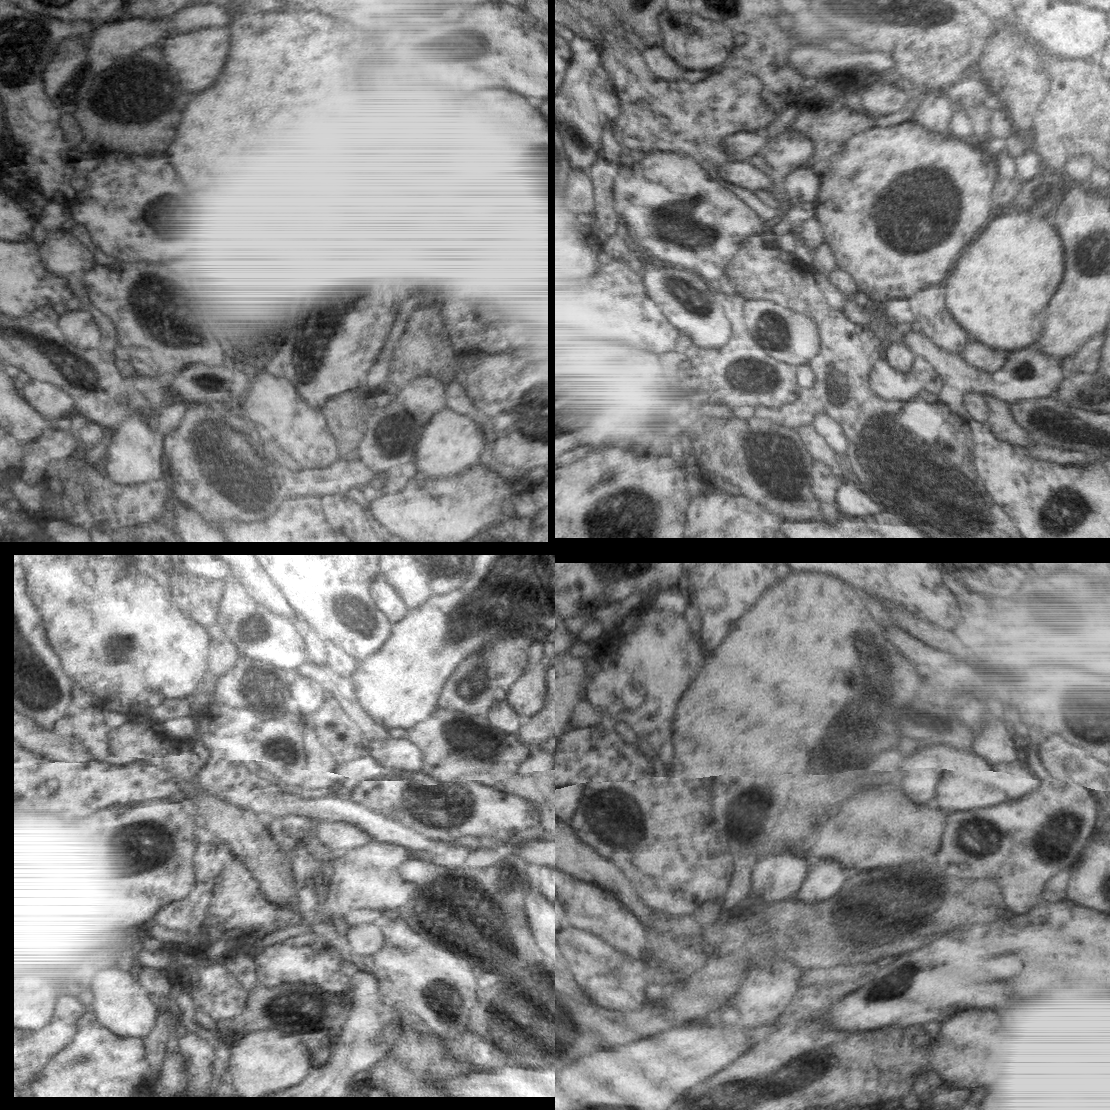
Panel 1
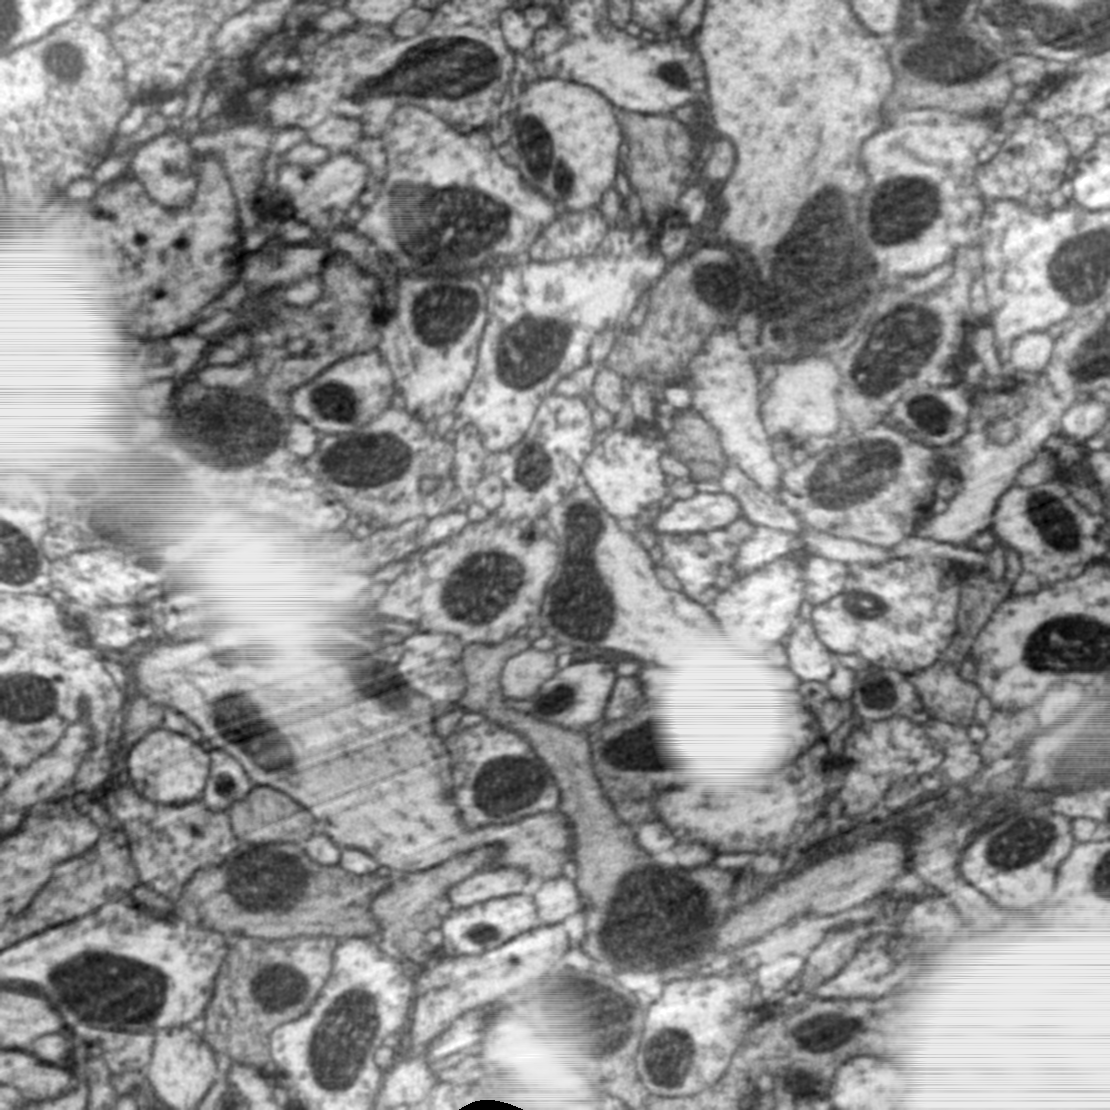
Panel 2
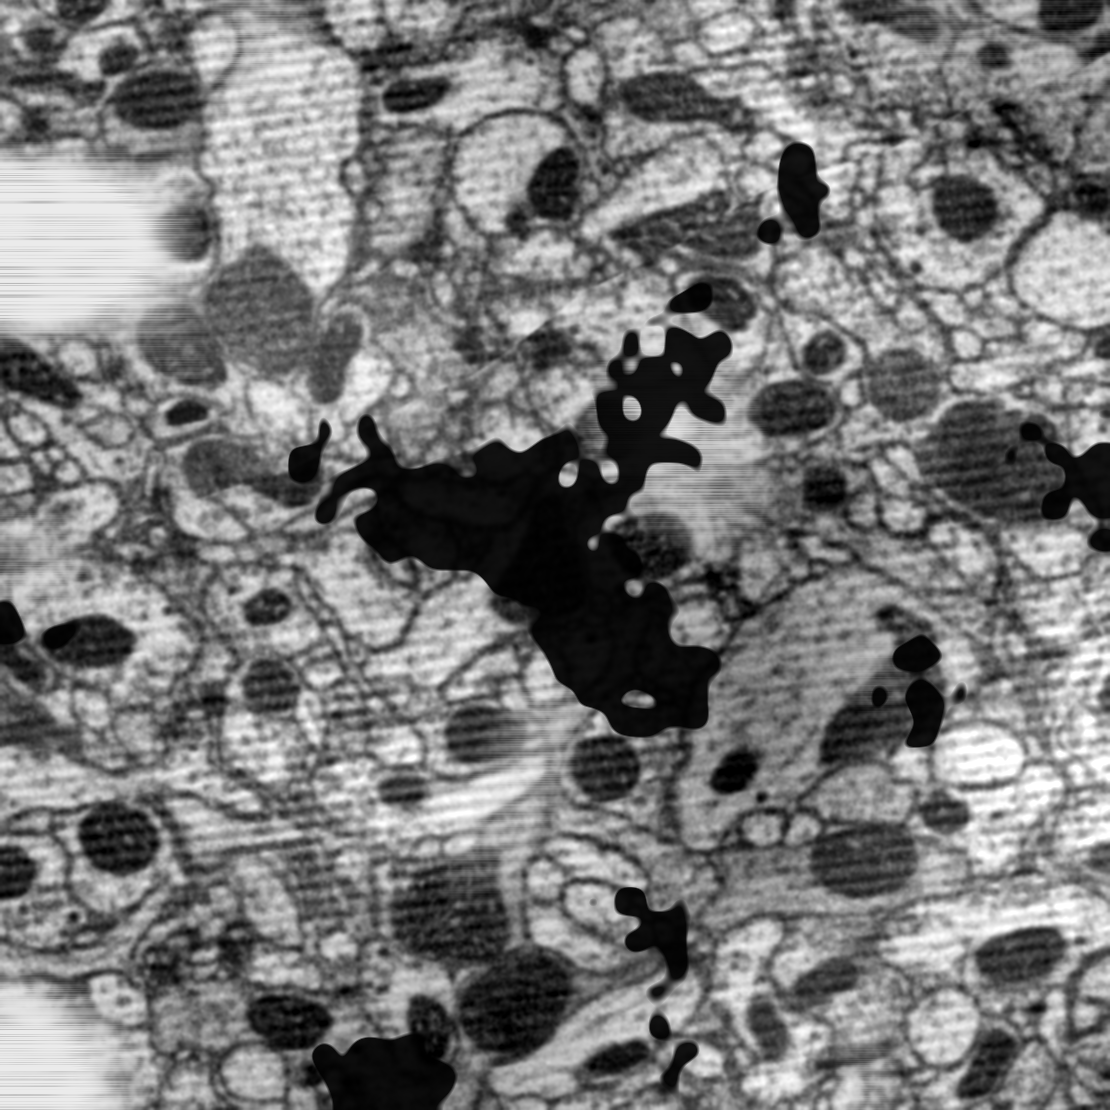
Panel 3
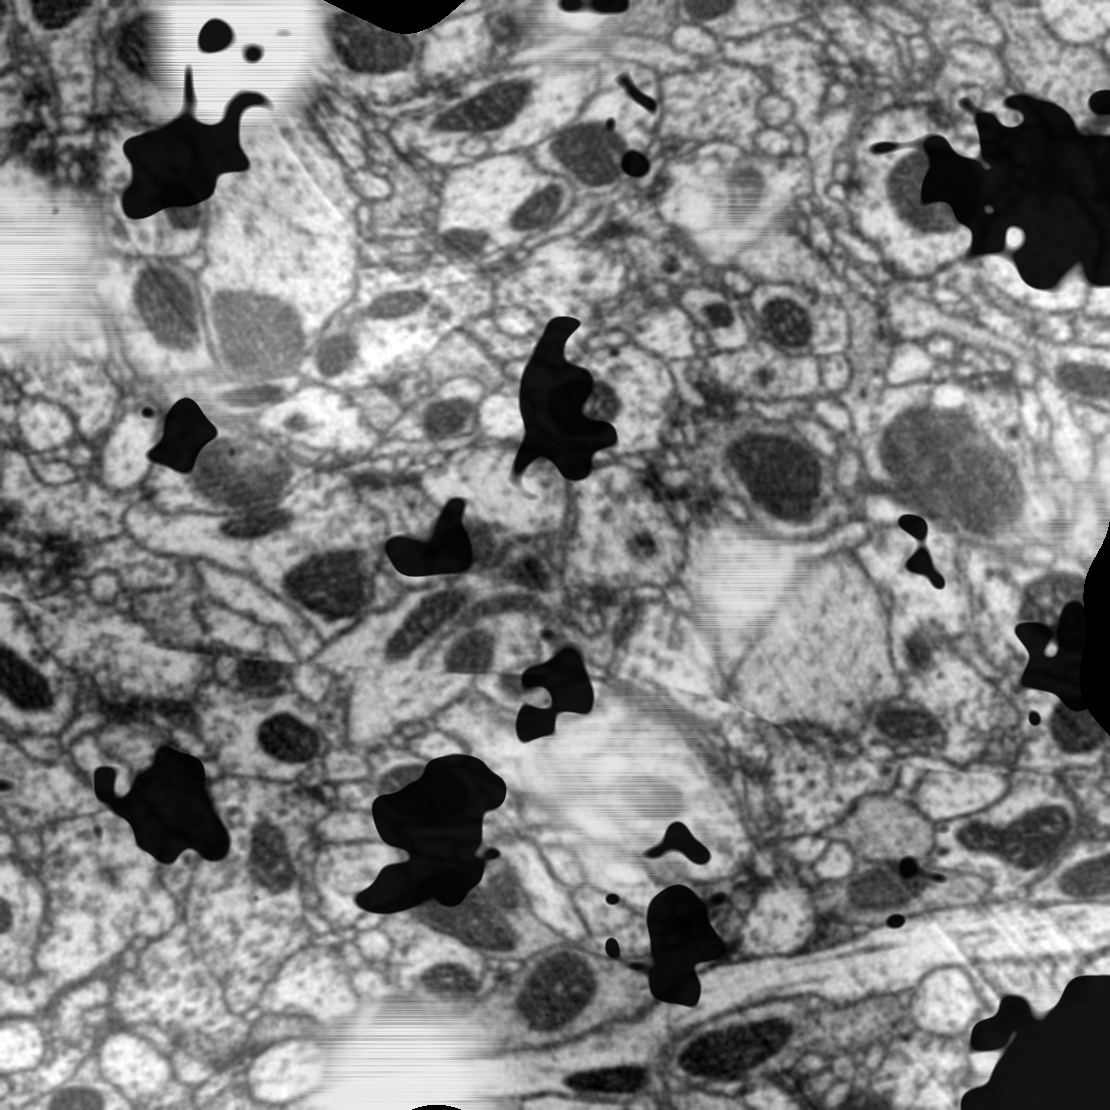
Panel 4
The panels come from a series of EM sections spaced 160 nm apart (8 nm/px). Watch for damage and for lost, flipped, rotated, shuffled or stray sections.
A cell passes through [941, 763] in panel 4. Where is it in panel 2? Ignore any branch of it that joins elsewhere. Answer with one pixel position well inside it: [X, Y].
[165, 765]

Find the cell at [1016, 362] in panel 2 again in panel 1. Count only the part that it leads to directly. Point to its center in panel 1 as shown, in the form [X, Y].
[79, 326]

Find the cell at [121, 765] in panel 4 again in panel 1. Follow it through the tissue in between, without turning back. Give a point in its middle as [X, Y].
[90, 727]

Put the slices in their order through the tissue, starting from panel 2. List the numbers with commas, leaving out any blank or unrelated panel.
2, 3, 1, 4

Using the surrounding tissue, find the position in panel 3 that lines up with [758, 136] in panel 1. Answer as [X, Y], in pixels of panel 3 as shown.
[780, 128]

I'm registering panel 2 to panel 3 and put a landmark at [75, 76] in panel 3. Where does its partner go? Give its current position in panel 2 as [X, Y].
[1031, 26]

